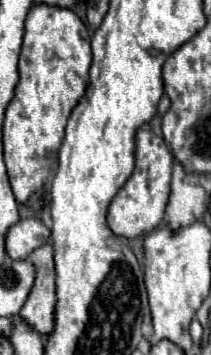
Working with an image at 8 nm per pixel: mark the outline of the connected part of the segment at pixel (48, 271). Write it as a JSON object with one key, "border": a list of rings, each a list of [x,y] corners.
{"border":[[[52,242],[34,250],[28,258],[36,268],[36,280],[28,294],[26,304],[20,310],[20,316],[32,324],[42,336],[52,332],[54,328],[54,258],[52,258]]]}

